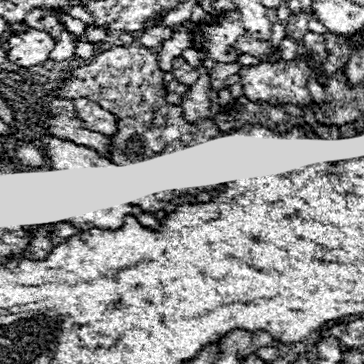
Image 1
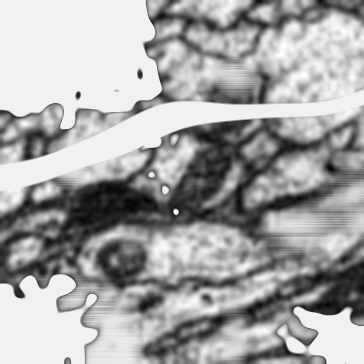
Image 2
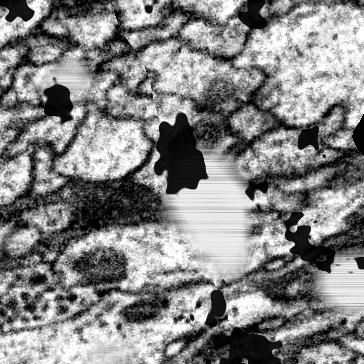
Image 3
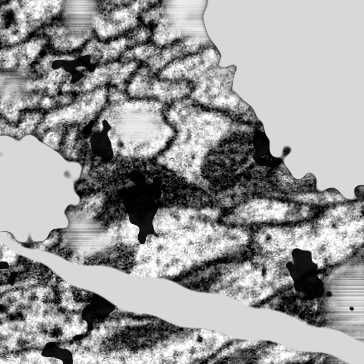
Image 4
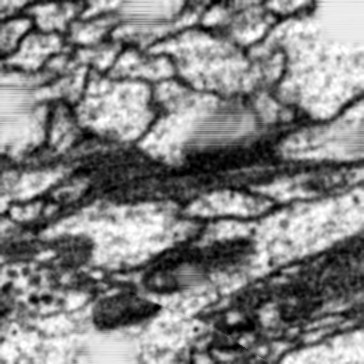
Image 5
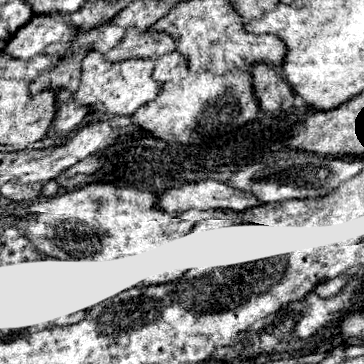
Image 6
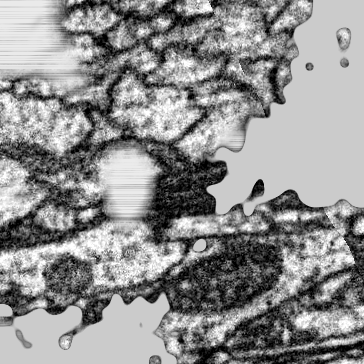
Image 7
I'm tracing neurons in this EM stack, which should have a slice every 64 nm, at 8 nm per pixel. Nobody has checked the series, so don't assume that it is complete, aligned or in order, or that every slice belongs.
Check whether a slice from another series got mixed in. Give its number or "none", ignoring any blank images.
1

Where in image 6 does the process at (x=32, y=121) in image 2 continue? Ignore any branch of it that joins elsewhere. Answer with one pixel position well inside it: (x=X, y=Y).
(x=68, y=72)

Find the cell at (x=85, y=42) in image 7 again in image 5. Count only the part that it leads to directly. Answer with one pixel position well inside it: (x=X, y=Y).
(x=35, y=48)

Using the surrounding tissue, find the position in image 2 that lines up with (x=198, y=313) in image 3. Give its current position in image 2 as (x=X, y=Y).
(x=206, y=310)

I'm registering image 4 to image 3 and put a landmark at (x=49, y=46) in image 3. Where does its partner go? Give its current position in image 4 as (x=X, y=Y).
(x=62, y=41)

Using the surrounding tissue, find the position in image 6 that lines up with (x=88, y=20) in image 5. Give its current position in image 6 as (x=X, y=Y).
(x=82, y=12)

